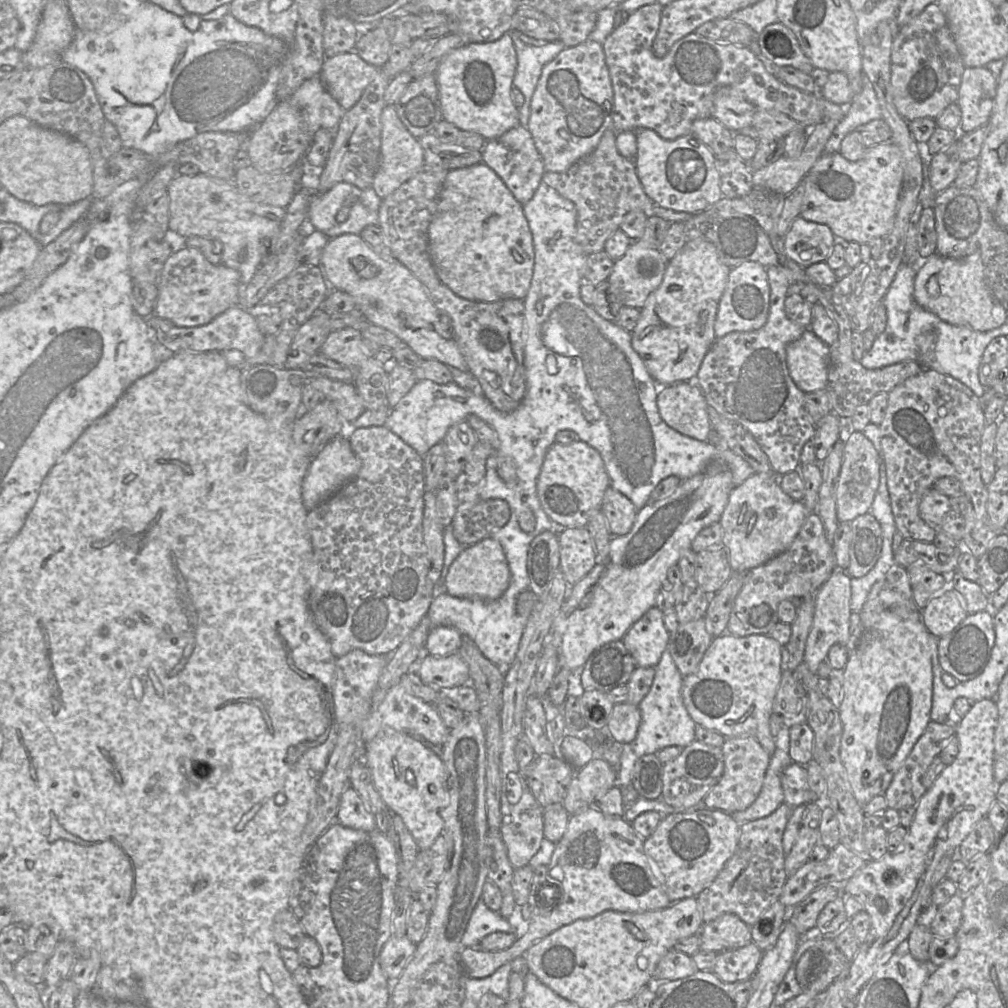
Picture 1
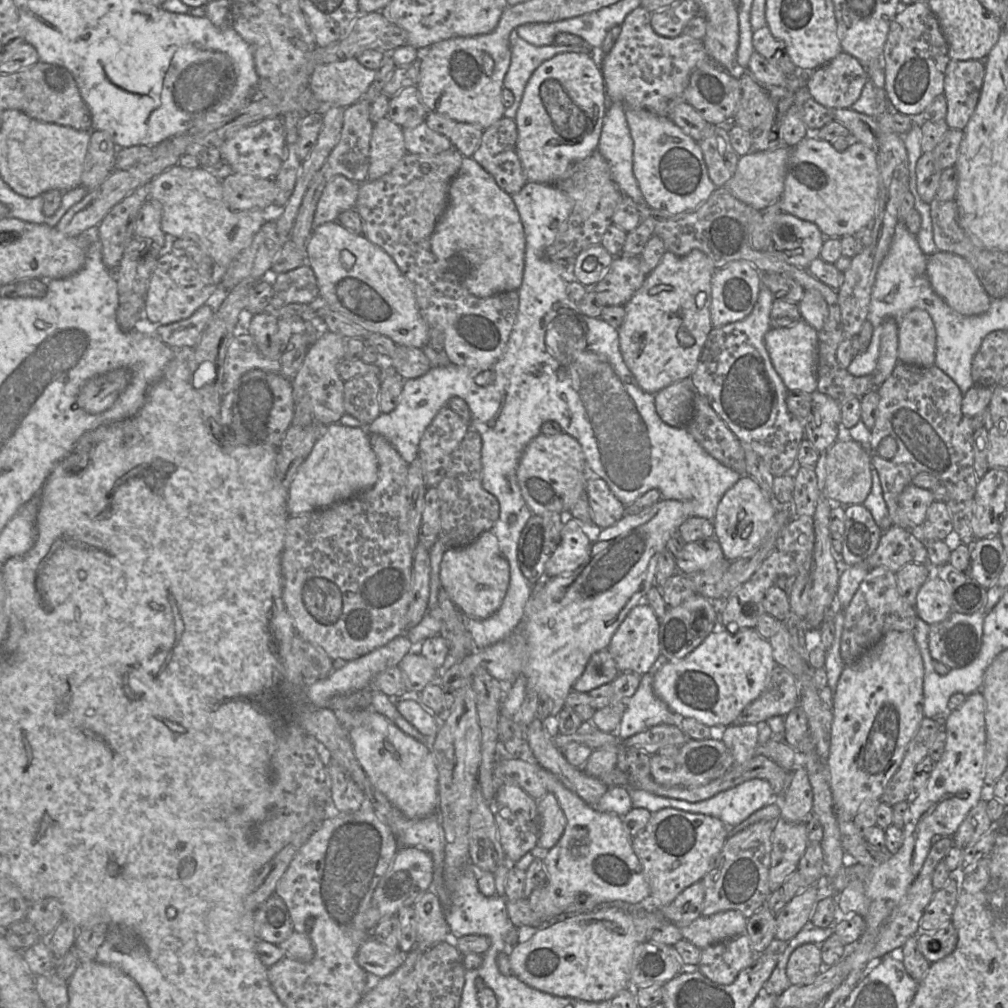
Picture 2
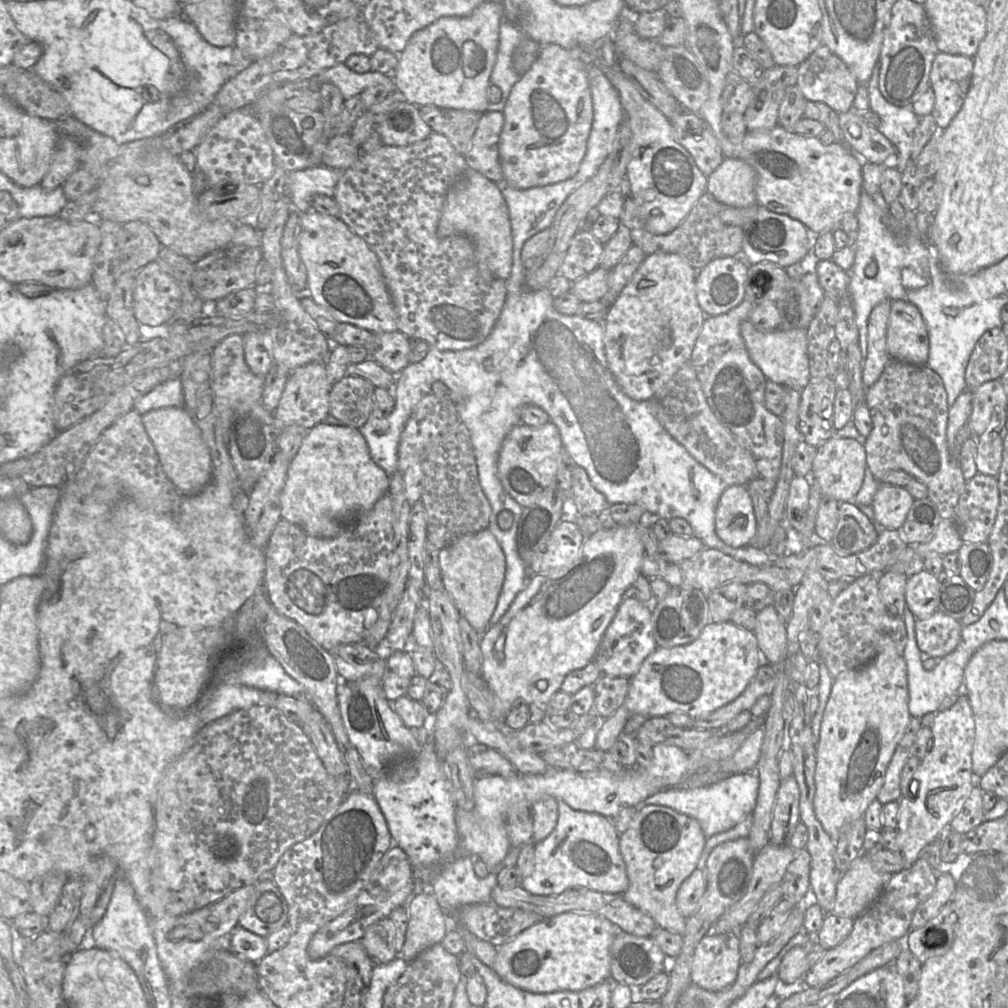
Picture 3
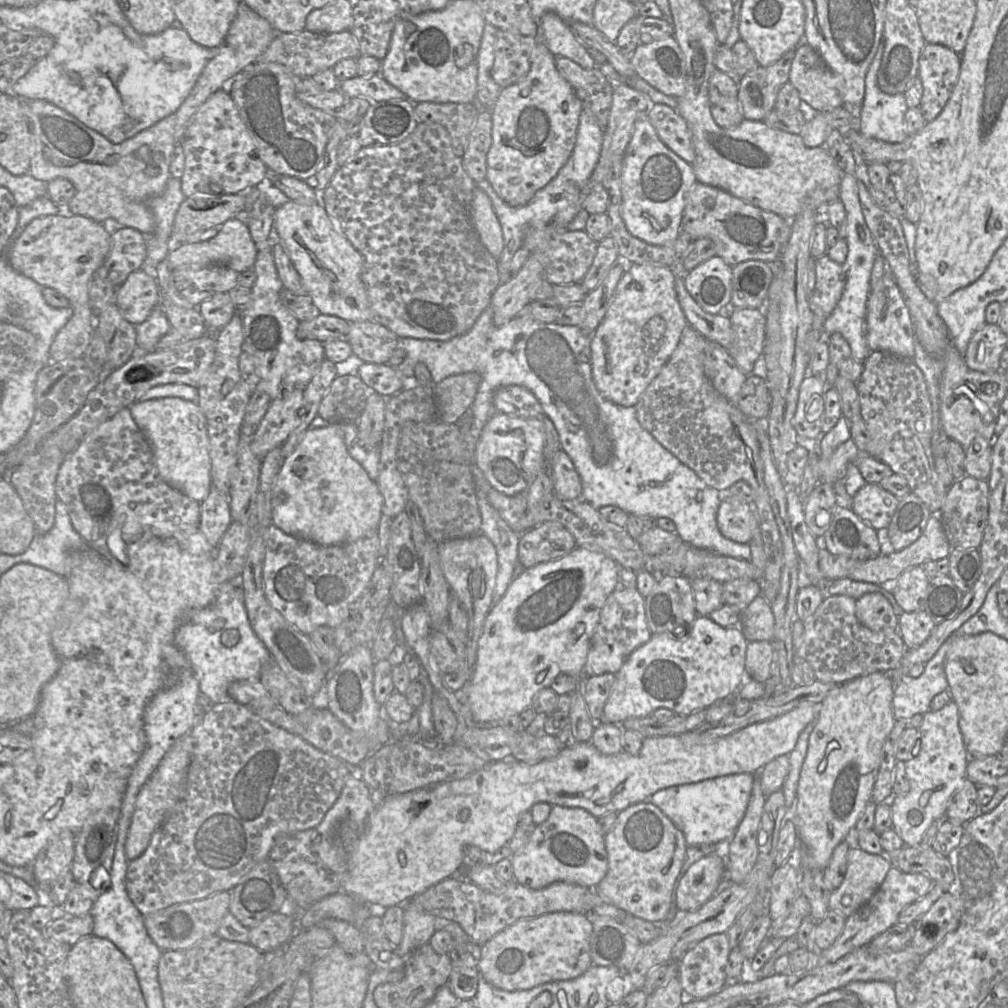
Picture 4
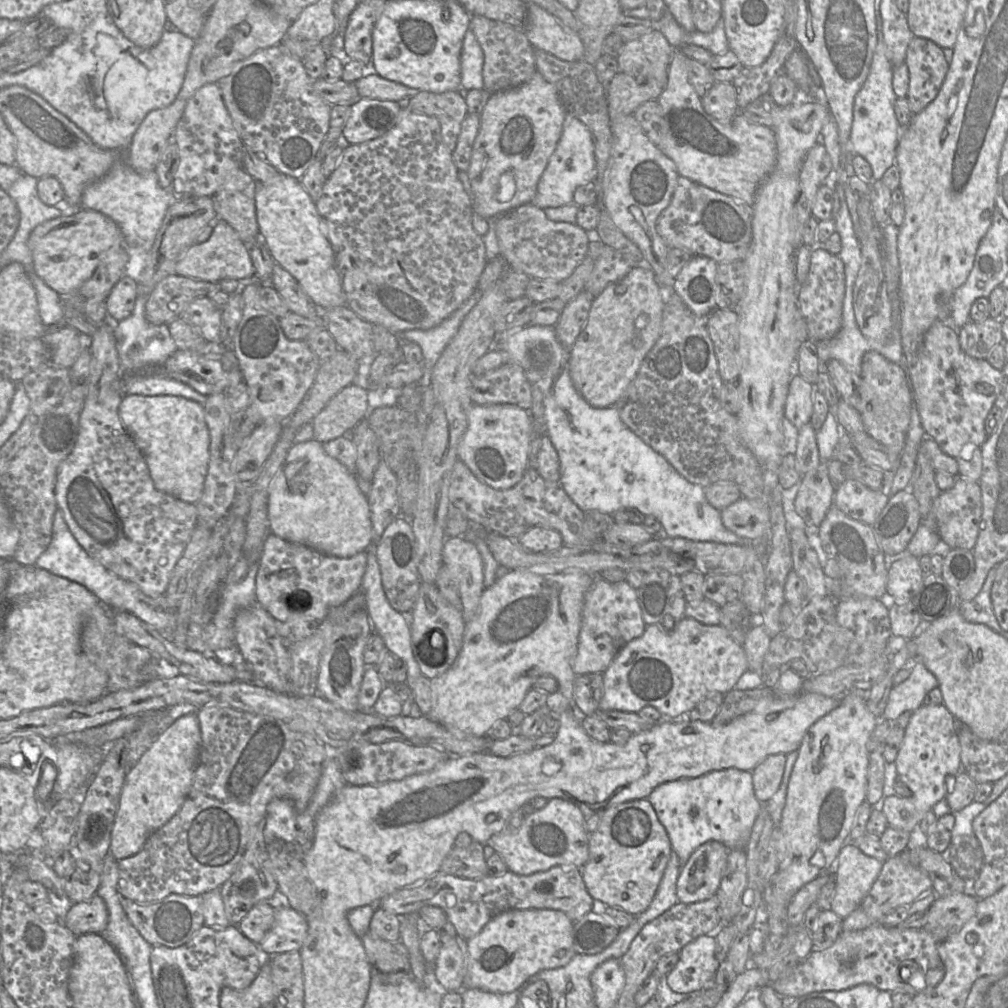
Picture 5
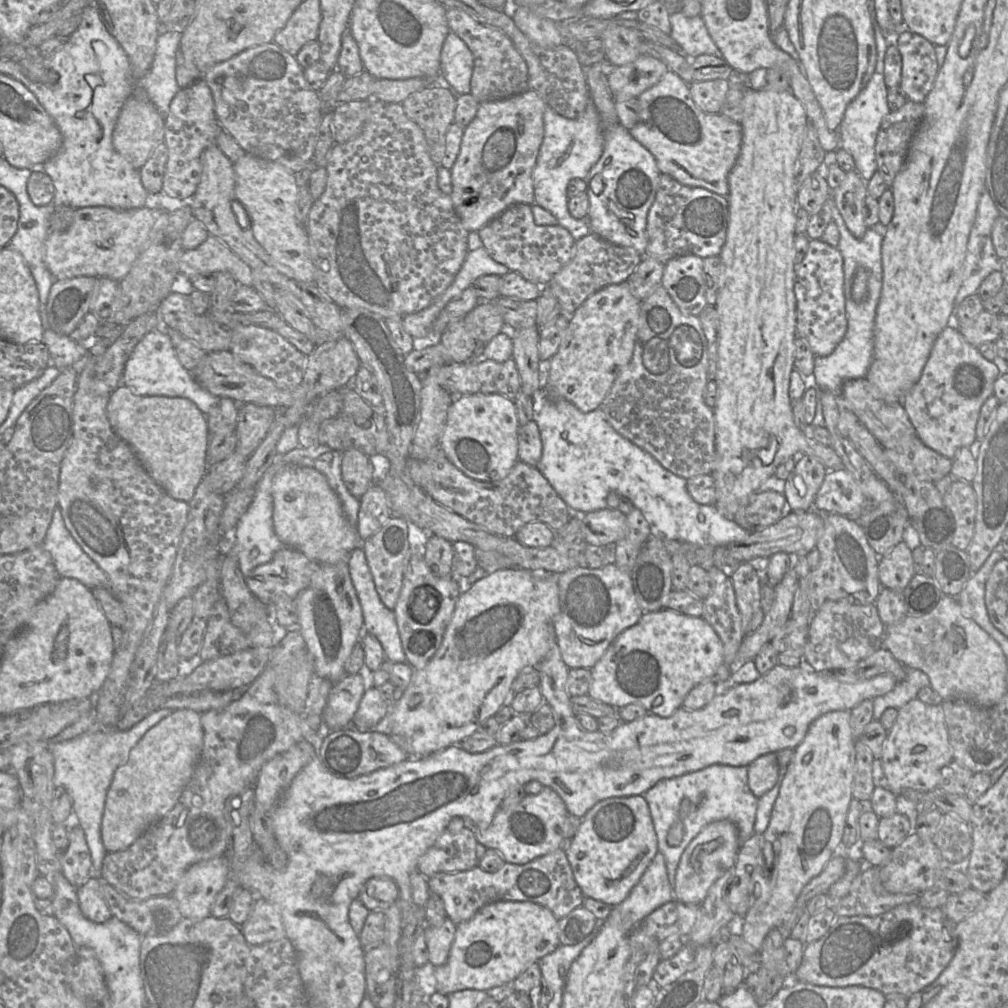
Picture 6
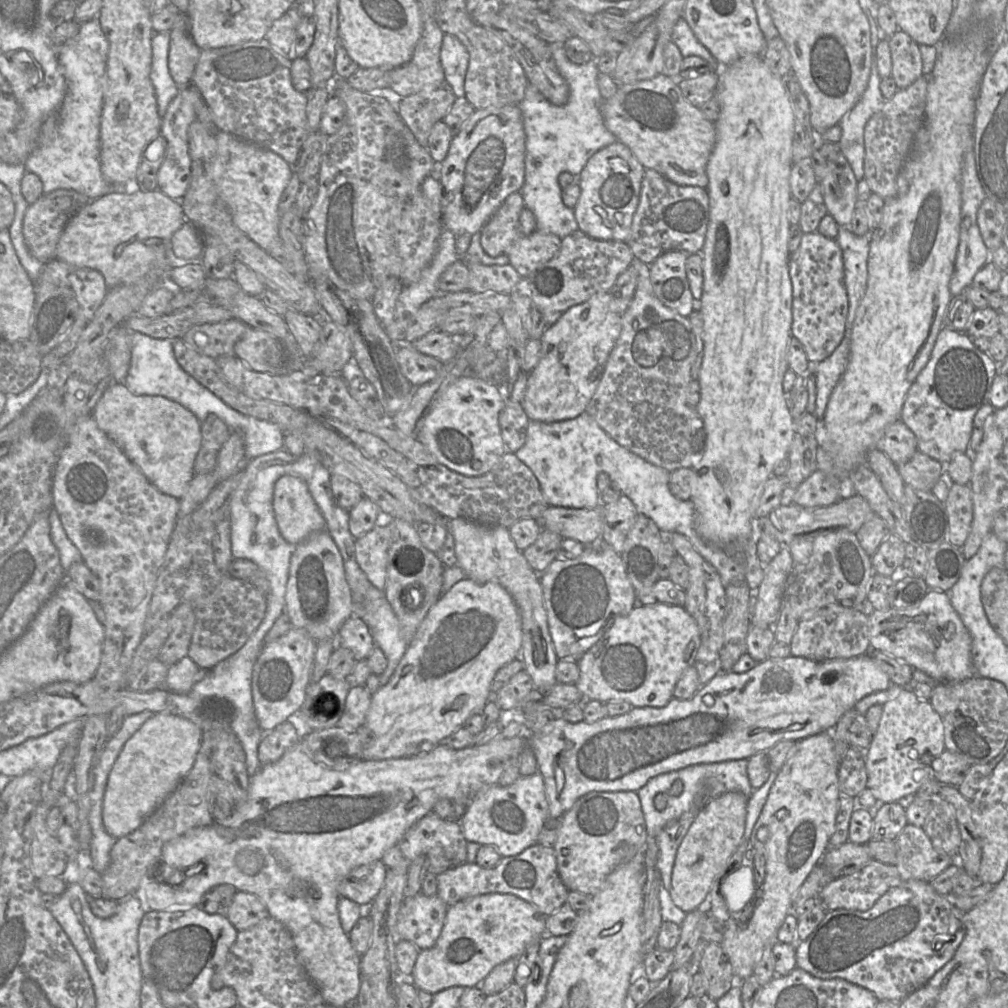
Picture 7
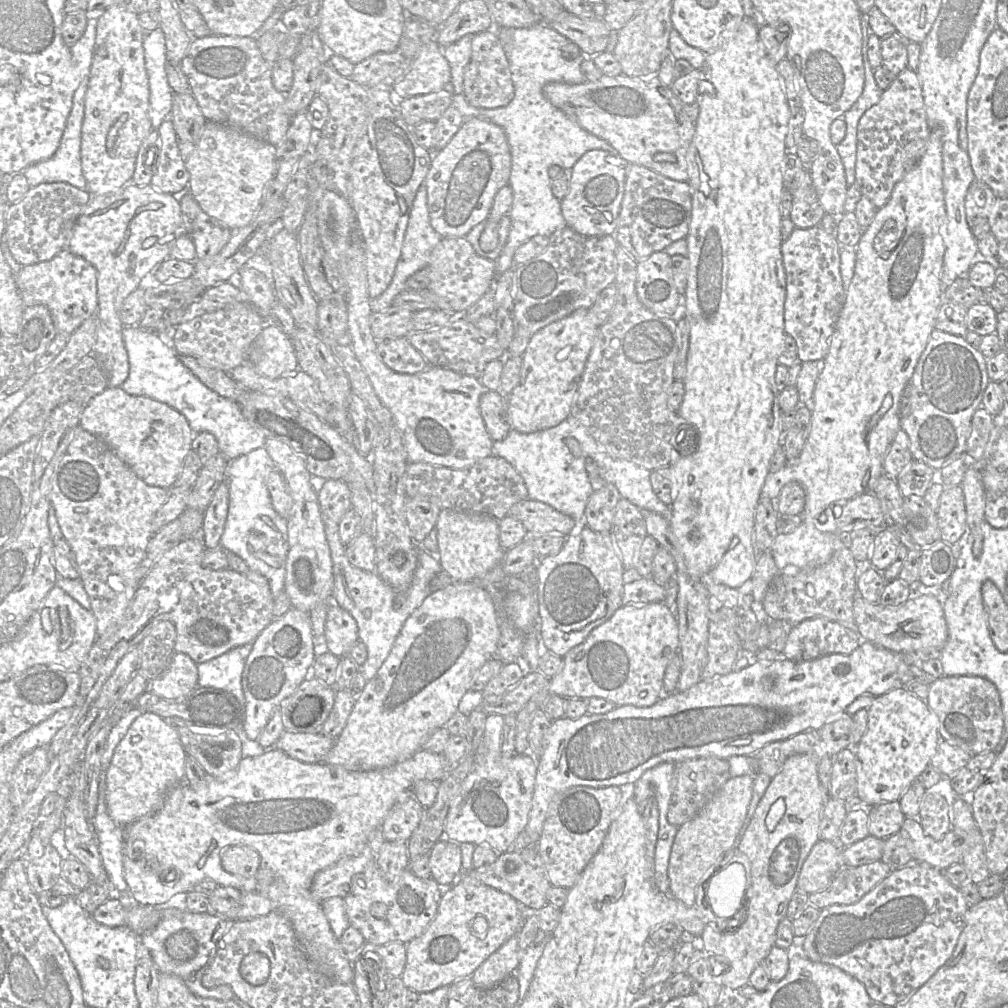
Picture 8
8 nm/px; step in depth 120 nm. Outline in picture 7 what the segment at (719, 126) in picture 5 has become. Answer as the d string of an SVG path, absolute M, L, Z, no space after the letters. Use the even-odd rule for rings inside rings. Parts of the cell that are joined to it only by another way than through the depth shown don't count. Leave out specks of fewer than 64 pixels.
M659 74L654 78L634 84L619 84L616 93L611 98L604 100L602 105L602 115L606 128L615 135L617 141L620 141L632 151L634 156L645 167L645 169L655 170L671 182L681 186L699 186L703 188L708 186L709 181L706 174L706 167L716 141L714 122L707 120L701 110L690 104L684 98L679 86L675 84L670 77L665 74Z

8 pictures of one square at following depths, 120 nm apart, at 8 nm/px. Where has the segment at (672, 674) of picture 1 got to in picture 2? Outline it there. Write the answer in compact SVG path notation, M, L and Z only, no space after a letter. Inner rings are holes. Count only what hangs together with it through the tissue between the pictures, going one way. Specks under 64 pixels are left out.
M658 667L641 676L640 685L621 717L617 731L620 741L659 724L679 726L683 717L673 712L653 690L653 677Z

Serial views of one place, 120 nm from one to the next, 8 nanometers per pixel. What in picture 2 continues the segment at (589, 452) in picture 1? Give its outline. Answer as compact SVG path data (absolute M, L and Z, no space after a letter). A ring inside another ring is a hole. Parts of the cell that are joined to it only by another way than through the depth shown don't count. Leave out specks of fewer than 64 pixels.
M566 432L555 436L539 434L525 448L517 469L522 496L532 514L570 514L580 495L586 492L589 469L579 442Z

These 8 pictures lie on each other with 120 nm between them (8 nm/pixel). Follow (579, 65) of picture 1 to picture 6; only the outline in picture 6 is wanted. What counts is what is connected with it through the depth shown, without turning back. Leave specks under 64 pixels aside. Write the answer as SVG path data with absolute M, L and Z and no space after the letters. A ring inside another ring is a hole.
M527 89L508 98L480 103L475 118L464 128L459 154L450 169L450 197L469 233L479 232L514 204L535 203L532 174L544 137L546 106L539 93Z

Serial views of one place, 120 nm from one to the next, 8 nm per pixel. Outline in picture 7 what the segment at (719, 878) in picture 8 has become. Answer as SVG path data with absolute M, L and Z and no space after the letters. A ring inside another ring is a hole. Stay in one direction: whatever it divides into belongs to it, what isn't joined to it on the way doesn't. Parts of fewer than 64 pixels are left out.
M741 866L730 872L720 883L719 892L730 914L741 911L754 892L752 868Z

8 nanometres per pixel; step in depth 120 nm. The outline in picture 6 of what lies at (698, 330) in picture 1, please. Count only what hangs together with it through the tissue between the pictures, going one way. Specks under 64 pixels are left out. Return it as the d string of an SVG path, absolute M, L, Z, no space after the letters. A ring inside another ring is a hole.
M624 281L593 293L574 311L558 351L542 364L542 389L551 400L567 400L584 413L600 408L616 377L632 358L640 304Z

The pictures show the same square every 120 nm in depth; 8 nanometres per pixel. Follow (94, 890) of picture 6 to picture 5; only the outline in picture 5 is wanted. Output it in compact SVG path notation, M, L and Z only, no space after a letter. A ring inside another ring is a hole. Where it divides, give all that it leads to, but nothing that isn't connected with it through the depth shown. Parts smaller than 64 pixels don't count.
M97 894L74 903L62 921L75 936L86 933L101 934L106 928L108 912L104 900Z

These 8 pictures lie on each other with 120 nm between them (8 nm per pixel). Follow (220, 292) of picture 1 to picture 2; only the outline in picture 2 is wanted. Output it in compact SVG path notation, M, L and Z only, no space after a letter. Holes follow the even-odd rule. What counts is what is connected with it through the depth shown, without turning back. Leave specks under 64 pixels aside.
M164 251L158 258L152 273L145 298L146 317L158 325L167 325L190 317L199 307L206 304L218 285L207 284L182 254Z

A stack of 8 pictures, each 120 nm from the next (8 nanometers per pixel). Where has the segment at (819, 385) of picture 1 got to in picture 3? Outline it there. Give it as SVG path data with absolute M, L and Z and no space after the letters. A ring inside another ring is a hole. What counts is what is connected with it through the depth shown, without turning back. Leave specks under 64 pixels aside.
M744 321L741 324L740 332L751 360L767 379L783 387L801 391L809 383L811 376L805 328L776 329L764 332L755 328L749 321Z

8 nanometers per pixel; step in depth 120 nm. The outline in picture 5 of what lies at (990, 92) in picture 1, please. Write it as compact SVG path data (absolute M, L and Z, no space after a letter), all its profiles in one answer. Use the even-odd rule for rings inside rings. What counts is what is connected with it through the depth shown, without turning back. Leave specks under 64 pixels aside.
M914 36L906 50L905 64L909 72L906 98L911 112L918 114L938 95L949 63L940 46Z

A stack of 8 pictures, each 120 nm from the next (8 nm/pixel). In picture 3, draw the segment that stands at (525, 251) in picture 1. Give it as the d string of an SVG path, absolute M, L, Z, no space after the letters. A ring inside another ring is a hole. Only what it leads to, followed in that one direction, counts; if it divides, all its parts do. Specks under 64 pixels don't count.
M468 169L462 174L448 190L438 223L437 236L439 238L456 234L466 235L474 241L478 263L484 263L493 276L505 281L510 277L513 239L507 204L496 184L472 169Z

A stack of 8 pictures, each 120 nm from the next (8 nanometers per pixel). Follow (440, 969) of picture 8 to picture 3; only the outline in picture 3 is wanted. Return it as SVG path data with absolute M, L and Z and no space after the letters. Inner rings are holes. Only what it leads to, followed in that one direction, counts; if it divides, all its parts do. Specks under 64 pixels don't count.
M574 910L541 919L511 941L497 946L492 968L504 981L530 992L581 991L611 977L610 946L622 929L604 916L586 910Z

